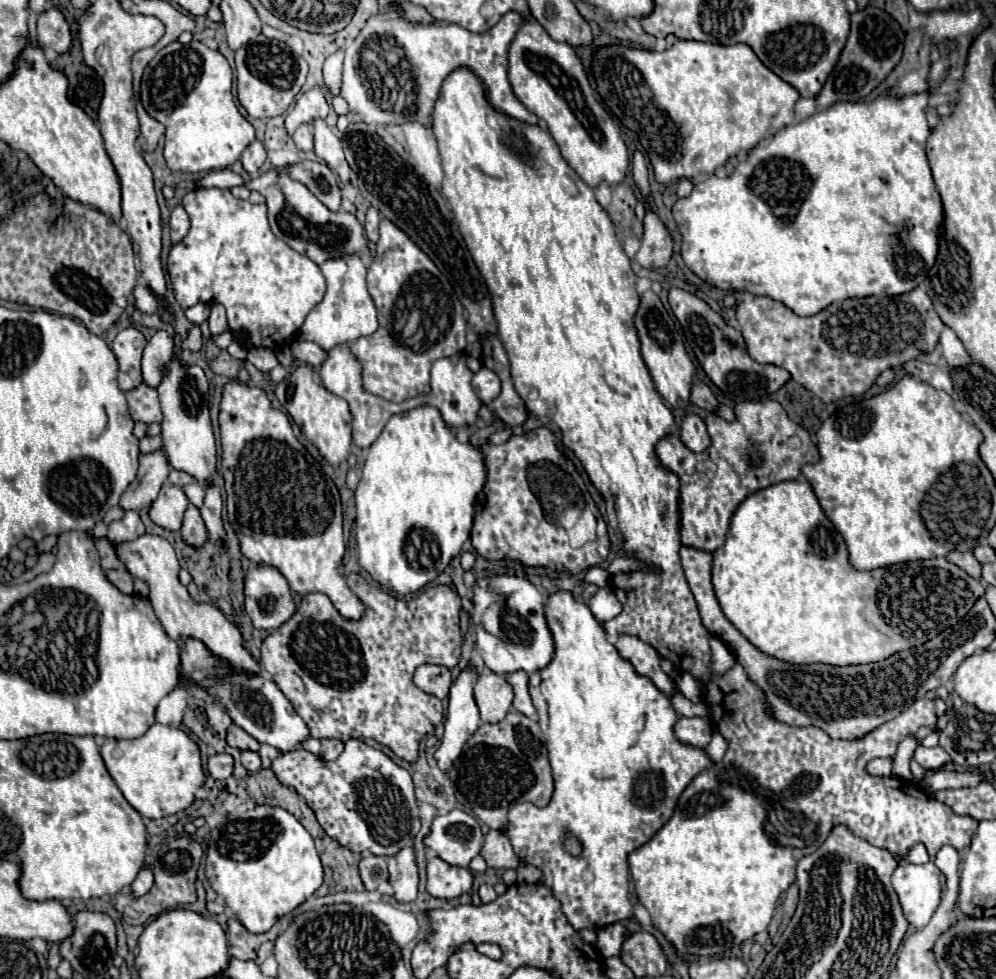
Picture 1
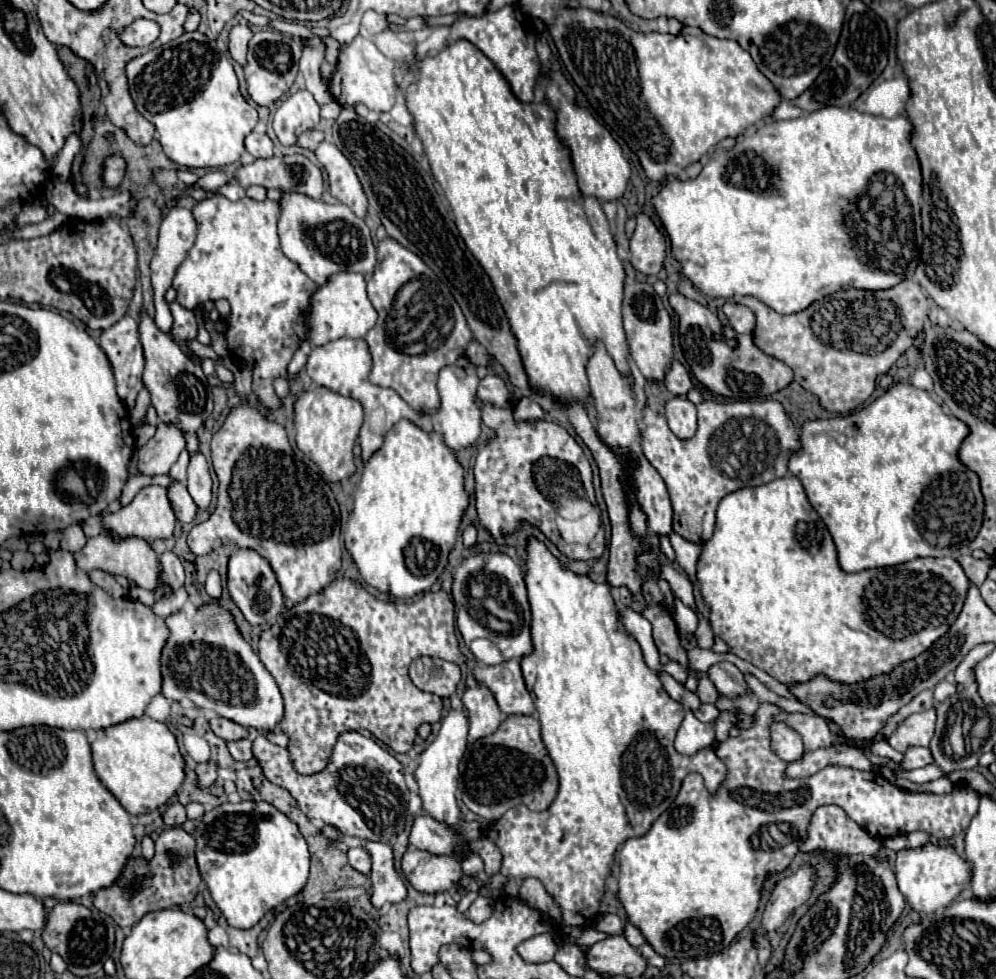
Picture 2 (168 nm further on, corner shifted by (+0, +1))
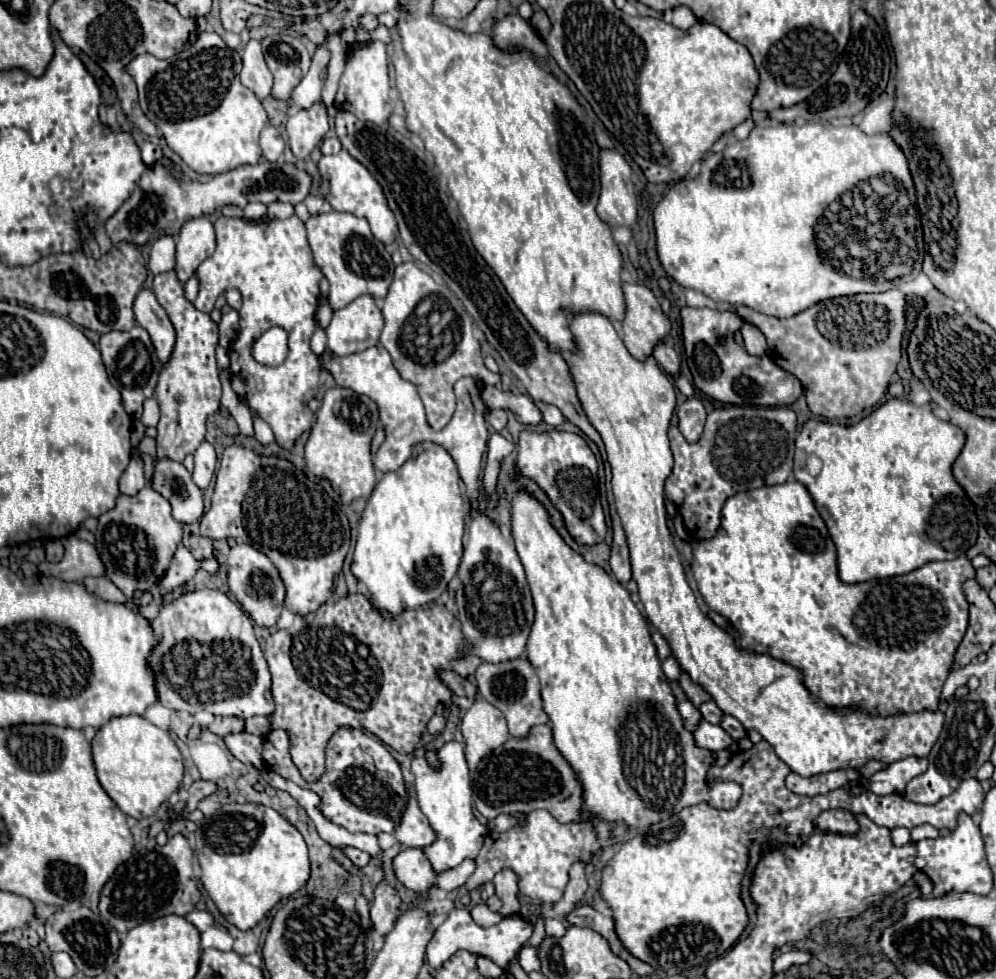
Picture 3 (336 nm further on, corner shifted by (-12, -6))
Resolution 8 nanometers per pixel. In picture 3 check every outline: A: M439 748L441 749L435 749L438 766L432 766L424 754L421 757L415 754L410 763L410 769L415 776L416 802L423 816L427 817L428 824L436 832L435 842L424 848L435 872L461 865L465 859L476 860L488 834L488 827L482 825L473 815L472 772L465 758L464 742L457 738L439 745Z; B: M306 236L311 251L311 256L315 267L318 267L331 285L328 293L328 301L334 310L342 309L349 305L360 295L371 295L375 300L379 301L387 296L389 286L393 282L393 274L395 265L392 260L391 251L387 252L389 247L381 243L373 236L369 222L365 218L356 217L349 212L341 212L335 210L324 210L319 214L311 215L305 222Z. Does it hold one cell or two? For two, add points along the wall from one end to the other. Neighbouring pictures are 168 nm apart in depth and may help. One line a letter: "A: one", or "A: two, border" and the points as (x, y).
A: one
B: one

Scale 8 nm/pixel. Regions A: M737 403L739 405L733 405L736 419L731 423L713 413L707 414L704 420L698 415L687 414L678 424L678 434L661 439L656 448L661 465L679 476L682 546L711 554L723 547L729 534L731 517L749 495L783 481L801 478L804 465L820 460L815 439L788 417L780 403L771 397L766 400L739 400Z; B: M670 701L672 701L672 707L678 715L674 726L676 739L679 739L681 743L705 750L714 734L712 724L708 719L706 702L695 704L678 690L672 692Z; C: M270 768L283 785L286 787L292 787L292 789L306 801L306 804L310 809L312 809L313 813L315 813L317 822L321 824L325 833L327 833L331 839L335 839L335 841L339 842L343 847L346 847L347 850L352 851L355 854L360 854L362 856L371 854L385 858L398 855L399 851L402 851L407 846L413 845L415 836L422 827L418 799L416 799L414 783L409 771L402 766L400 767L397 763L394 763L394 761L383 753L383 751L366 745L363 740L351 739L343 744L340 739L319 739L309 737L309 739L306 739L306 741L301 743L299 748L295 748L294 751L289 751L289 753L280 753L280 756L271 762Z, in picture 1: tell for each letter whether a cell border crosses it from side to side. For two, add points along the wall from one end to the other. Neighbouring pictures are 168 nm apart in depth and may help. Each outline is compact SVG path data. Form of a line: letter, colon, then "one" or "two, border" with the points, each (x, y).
A: two, border (704, 420), (710, 437), (710, 444), (705, 450), (695, 452), (686, 446), (678, 435)
B: two, border (678, 716), (701, 716), (707, 718)
C: two, border (344, 744), (343, 750), (333, 760), (329, 761), (302, 748), (300, 745)

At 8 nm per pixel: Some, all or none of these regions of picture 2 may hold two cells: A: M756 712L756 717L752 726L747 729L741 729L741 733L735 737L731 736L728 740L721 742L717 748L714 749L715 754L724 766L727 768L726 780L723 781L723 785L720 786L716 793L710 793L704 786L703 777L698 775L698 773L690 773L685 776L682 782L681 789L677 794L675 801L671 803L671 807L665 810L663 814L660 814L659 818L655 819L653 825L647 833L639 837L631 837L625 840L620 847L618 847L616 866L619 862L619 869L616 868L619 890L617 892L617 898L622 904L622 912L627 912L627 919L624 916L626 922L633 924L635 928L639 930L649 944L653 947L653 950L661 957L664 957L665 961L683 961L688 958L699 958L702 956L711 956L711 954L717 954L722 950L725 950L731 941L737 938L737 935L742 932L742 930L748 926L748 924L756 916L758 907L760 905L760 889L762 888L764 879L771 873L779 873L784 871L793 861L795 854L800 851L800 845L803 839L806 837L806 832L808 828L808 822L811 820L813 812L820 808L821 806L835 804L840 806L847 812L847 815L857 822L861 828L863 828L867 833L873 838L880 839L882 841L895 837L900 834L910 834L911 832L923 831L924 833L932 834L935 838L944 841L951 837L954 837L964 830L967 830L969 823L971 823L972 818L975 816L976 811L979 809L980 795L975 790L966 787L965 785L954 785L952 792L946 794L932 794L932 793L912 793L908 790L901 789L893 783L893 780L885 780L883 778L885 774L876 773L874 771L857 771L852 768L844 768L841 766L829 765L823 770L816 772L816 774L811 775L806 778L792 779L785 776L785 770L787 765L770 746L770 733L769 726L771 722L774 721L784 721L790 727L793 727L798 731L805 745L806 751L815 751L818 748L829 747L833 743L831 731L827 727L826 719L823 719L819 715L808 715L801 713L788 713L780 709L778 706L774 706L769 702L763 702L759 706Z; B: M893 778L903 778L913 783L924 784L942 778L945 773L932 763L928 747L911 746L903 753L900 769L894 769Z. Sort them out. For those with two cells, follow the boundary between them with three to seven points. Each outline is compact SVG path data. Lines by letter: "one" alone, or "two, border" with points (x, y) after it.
A: one
B: two, border (931, 763), (912, 769), (900, 769)

